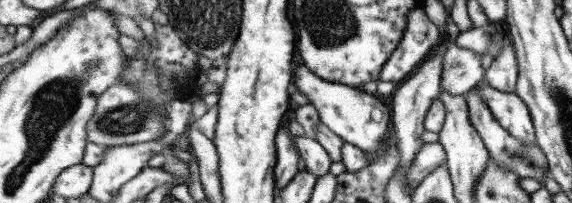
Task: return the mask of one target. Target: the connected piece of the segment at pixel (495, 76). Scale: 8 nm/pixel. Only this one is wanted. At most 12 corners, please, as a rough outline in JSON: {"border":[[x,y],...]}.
{"border":[[506,40],[483,79],[496,91],[514,93],[518,75]]}

